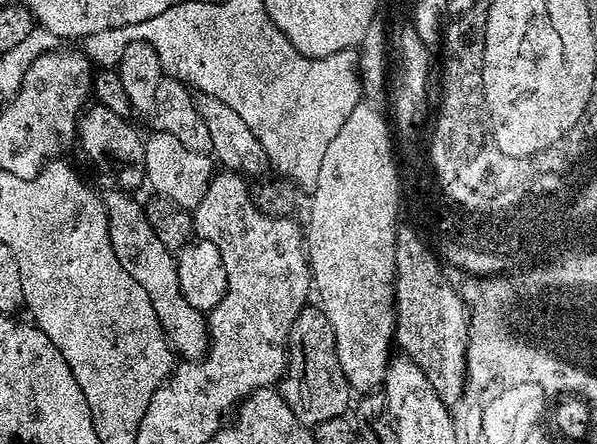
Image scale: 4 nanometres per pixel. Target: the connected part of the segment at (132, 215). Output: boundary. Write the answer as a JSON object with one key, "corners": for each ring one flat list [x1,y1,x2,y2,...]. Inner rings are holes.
{"corners":[[120,188,104,191,103,201,107,212,111,248,115,248,115,260,147,292,151,299,151,308,155,308,155,316,159,316,159,324,163,328,170,346,182,359,196,360,209,351,209,324,204,313,196,310,187,302,186,296,180,290,177,275,177,259,174,251,163,248,159,236,147,224,145,207,133,199,132,193]]}

